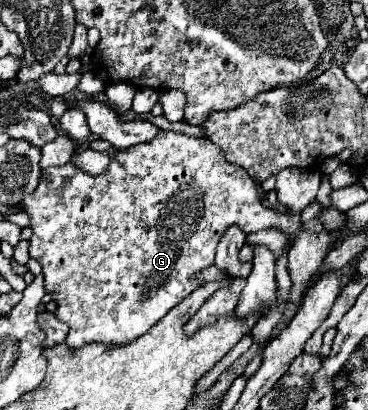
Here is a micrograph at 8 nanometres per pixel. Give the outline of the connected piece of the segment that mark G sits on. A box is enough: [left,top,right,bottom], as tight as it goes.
[22,130,300,350]

